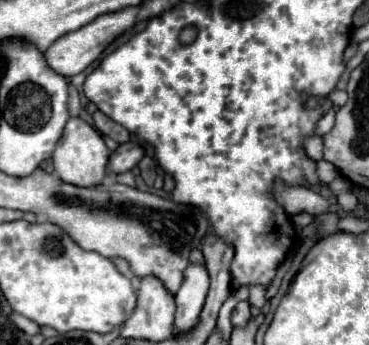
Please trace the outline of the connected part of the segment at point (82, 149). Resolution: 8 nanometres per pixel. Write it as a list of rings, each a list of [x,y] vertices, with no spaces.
[[[71,117],[65,125],[63,137],[59,139],[53,151],[53,169],[59,179],[77,187],[95,187],[95,183],[103,183],[109,175],[109,149],[95,127],[91,127],[81,117]]]

